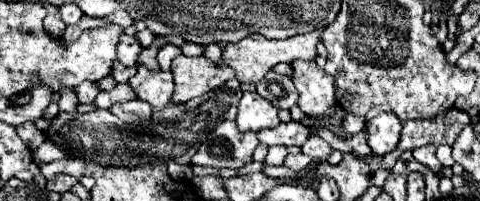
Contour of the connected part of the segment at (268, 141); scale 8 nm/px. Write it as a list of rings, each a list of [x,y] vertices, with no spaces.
[[[279,123],[279,127],[267,129],[267,131],[259,131],[257,139],[261,145],[265,147],[273,147],[273,145],[303,145],[305,139],[309,137],[307,129],[303,123]]]

